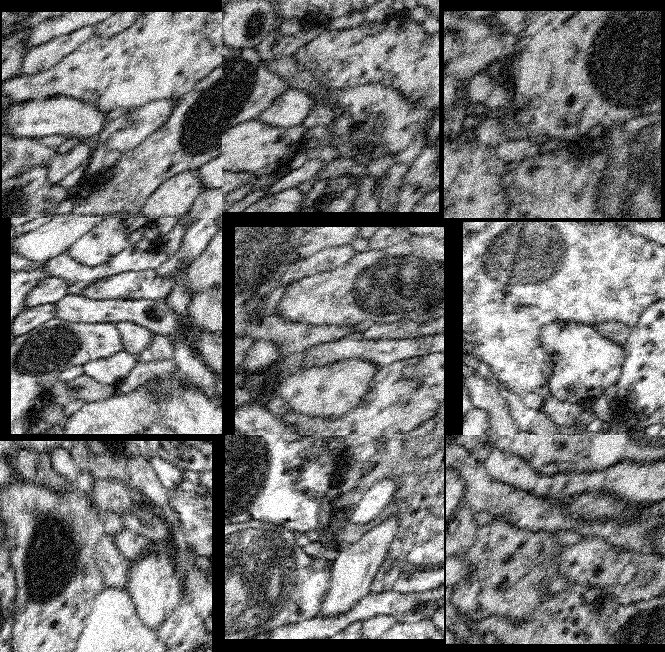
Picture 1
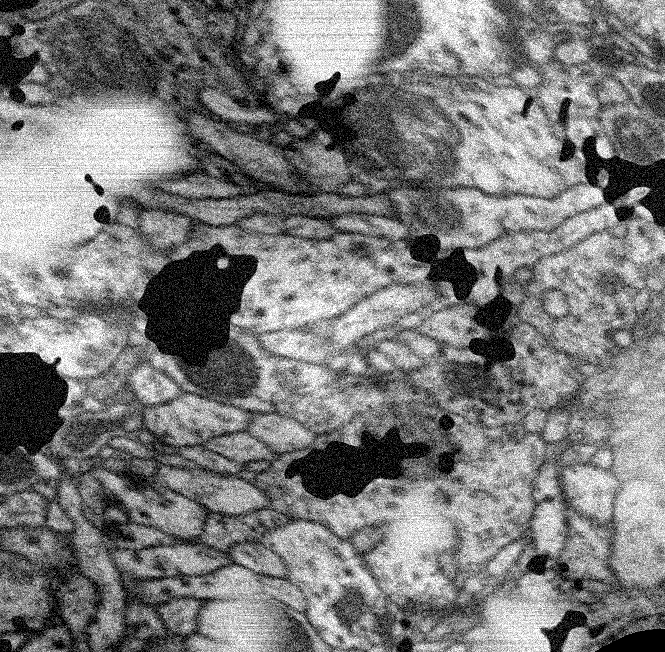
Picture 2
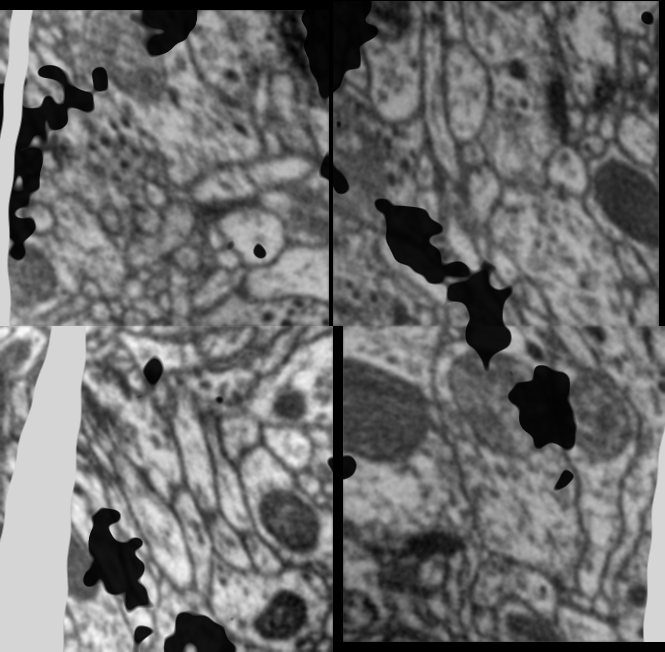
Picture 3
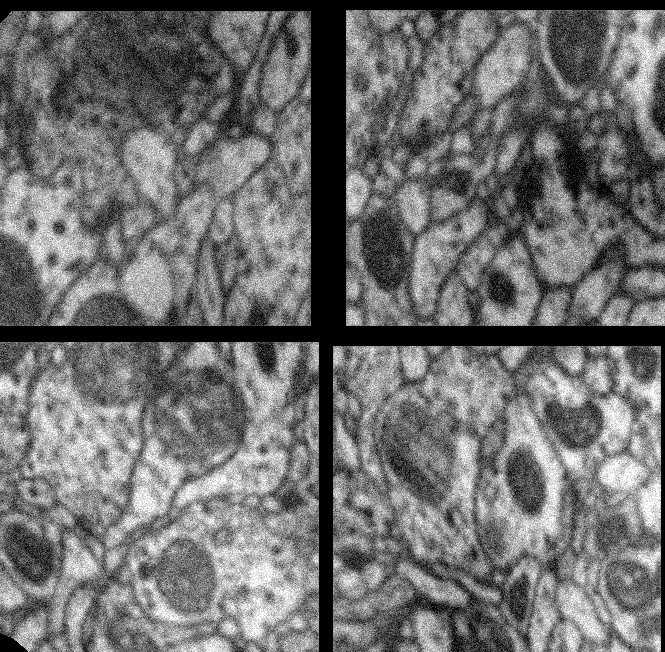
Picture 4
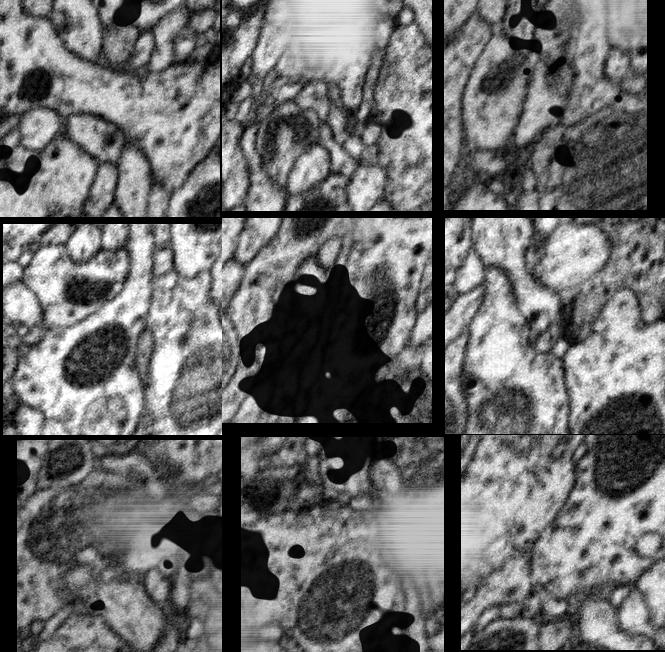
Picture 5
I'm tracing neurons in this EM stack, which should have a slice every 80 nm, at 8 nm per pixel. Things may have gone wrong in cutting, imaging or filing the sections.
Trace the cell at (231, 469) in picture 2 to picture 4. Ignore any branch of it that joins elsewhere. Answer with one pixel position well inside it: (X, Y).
(478, 253)

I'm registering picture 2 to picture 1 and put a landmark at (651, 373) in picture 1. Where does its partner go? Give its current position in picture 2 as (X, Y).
(345, 593)

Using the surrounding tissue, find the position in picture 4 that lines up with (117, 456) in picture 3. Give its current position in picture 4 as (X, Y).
(519, 225)

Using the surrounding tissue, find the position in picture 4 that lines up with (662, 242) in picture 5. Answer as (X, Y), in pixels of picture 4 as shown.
(64, 105)

